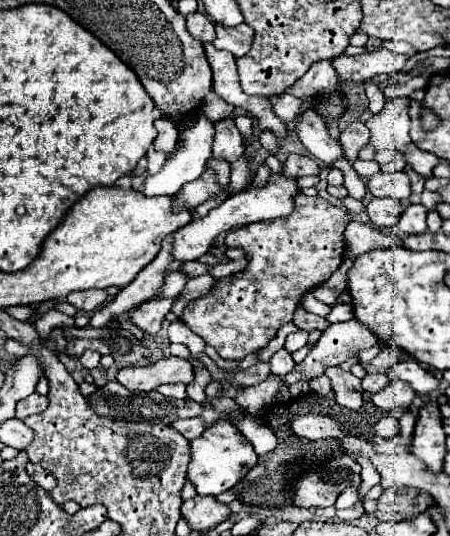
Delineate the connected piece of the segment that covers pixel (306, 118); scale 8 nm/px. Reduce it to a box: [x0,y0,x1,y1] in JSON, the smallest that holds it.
[296,109,346,167]

